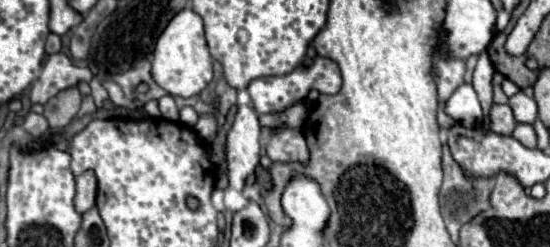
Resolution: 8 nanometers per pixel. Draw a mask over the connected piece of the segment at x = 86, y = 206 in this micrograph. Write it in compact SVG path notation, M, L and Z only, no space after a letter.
M85 172L85 176L77 178L77 192L75 192L75 210L85 214L95 206L97 196L97 180L93 180L93 172Z

